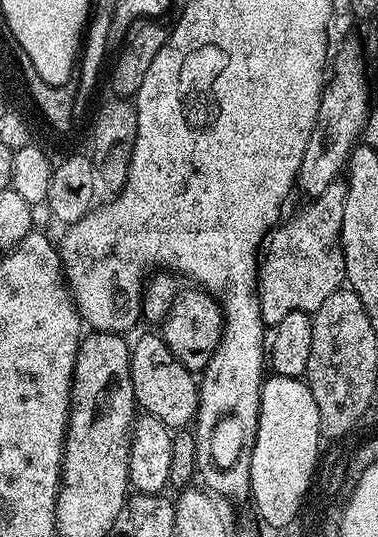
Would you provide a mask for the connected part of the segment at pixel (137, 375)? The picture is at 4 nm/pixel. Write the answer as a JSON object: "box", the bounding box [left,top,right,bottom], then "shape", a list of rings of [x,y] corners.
{"box":[130,335,199,430],"shape":[[[161,335],[142,336],[133,341],[130,350],[130,369],[132,370],[132,390],[134,403],[145,415],[160,418],[171,430],[185,429],[193,425],[198,414],[199,381],[195,373],[189,372],[184,365],[168,350]]]}

